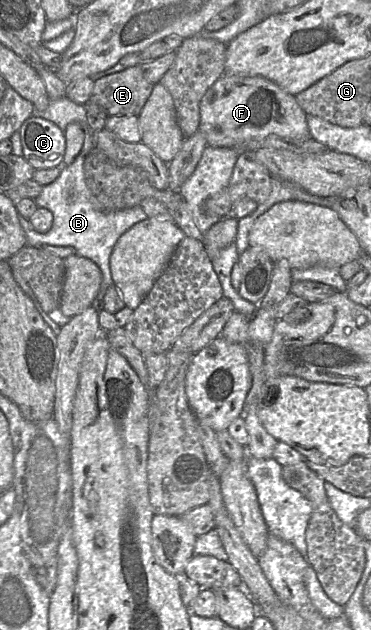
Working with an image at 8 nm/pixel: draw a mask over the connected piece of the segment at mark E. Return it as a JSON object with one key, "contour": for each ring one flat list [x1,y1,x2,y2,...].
{"contour":[[137,65,96,80,90,101,102,106,109,117,138,117,153,86]]}

